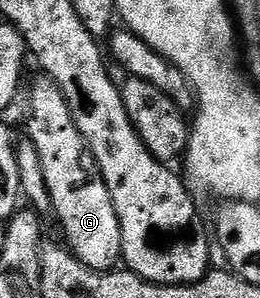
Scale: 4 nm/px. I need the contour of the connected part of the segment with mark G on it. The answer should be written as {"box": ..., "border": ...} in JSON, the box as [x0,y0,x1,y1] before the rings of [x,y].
{"box":[25,76,123,271],"border":[[[47,76],[41,78],[31,90],[31,119],[27,122],[25,134],[33,140],[33,144],[37,144],[37,156],[41,156],[41,172],[45,172],[45,184],[49,188],[54,217],[59,217],[59,226],[67,237],[66,245],[76,258],[94,270],[110,271],[120,261],[123,245],[121,244],[121,224],[117,220],[117,212],[109,196],[107,181],[103,179],[98,164],[95,163],[93,155],[87,148],[86,140],[82,138],[77,124],[74,123],[70,106],[61,88],[51,78]]]}

